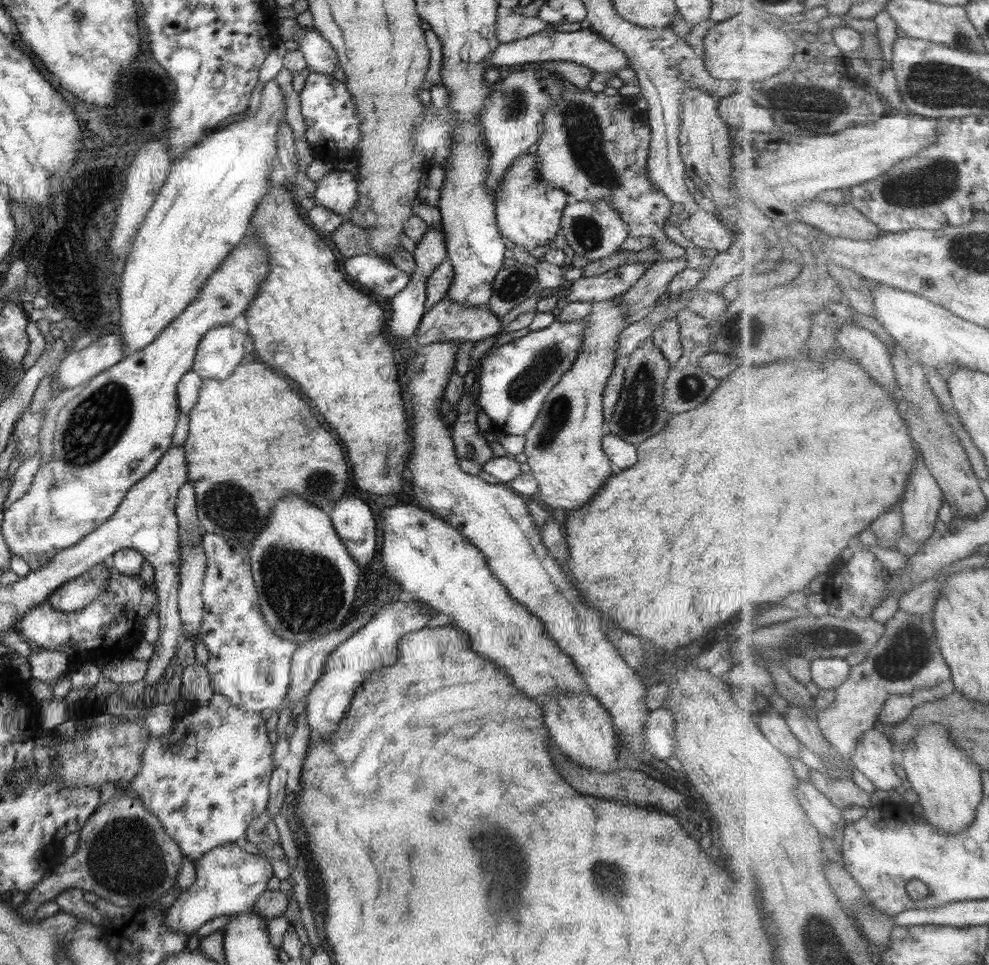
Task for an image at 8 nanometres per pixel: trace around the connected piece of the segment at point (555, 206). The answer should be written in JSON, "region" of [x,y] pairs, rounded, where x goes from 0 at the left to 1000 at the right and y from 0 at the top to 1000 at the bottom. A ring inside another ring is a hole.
{"region":[[[541,159],[529,160],[512,177],[501,204],[501,227],[506,242],[532,262],[559,251],[567,237],[568,219],[577,207],[567,195],[560,195],[545,183]]]}

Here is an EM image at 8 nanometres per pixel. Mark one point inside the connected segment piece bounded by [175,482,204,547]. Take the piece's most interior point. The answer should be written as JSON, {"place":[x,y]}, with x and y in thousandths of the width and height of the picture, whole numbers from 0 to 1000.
{"place":[187,526]}

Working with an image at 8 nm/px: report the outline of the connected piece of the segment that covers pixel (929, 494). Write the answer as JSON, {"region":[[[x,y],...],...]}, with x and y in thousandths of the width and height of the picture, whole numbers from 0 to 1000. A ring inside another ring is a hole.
{"region":[[[930,469],[920,492],[918,507],[912,518],[915,551],[931,565],[943,558],[951,528],[957,521],[956,509]]]}

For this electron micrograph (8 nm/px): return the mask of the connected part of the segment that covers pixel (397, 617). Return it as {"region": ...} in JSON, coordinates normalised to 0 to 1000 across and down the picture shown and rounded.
{"region":[[[399,623],[395,626],[389,626],[386,627],[383,630],[383,633],[381,634],[381,637],[378,640],[375,640],[366,651],[363,651],[354,661],[351,661],[346,667],[343,667],[332,680],[331,685],[329,688],[329,691],[326,695],[326,701],[320,705],[317,708],[316,714],[311,717],[309,720],[309,735],[308,735],[308,745],[309,750],[311,751],[311,754],[313,754],[314,760],[313,763],[325,763],[326,765],[330,765],[331,763],[334,763],[335,761],[338,761],[338,758],[340,756],[340,753],[342,752],[342,749],[349,743],[349,740],[351,739],[351,736],[354,734],[355,725],[358,723],[358,720],[360,719],[360,716],[363,714],[363,711],[366,711],[367,705],[370,705],[372,703],[373,698],[376,698],[379,694],[383,694],[383,692],[386,692],[387,690],[393,690],[393,688],[398,688],[399,684],[403,681],[403,665],[404,662],[410,657],[415,657],[416,655],[428,652],[433,648],[433,645],[439,640],[442,636],[431,627],[423,624],[423,623]]]}

